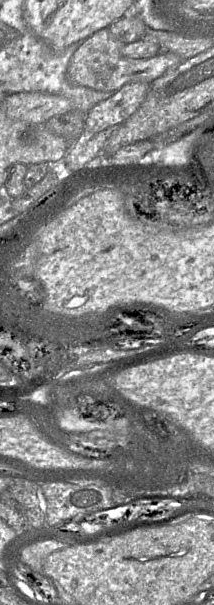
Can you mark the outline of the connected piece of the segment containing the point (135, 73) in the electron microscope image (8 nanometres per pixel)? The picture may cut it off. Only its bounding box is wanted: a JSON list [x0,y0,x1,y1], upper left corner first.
[67,28,182,92]

